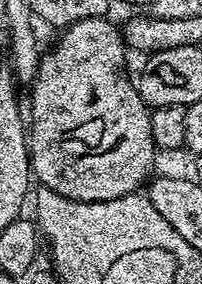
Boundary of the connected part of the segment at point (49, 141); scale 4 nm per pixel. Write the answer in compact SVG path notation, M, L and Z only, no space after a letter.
M108 16L87 17L66 28L60 34L62 37L54 43L53 50L50 53L48 51L42 52L41 62L37 68L37 76L31 85L31 88L33 88L33 126L32 123L28 126L27 142L32 176L36 180L38 177L44 188L76 201L106 201L107 199L123 197L128 193L138 192L142 188L140 185L144 186L154 176L155 166L159 158L159 150L153 144L152 139L150 110L147 108L145 100L137 93L136 84L130 78L128 81L121 74L121 64L125 61L125 53L127 54L125 38L122 30L118 26L116 29L109 20Z

